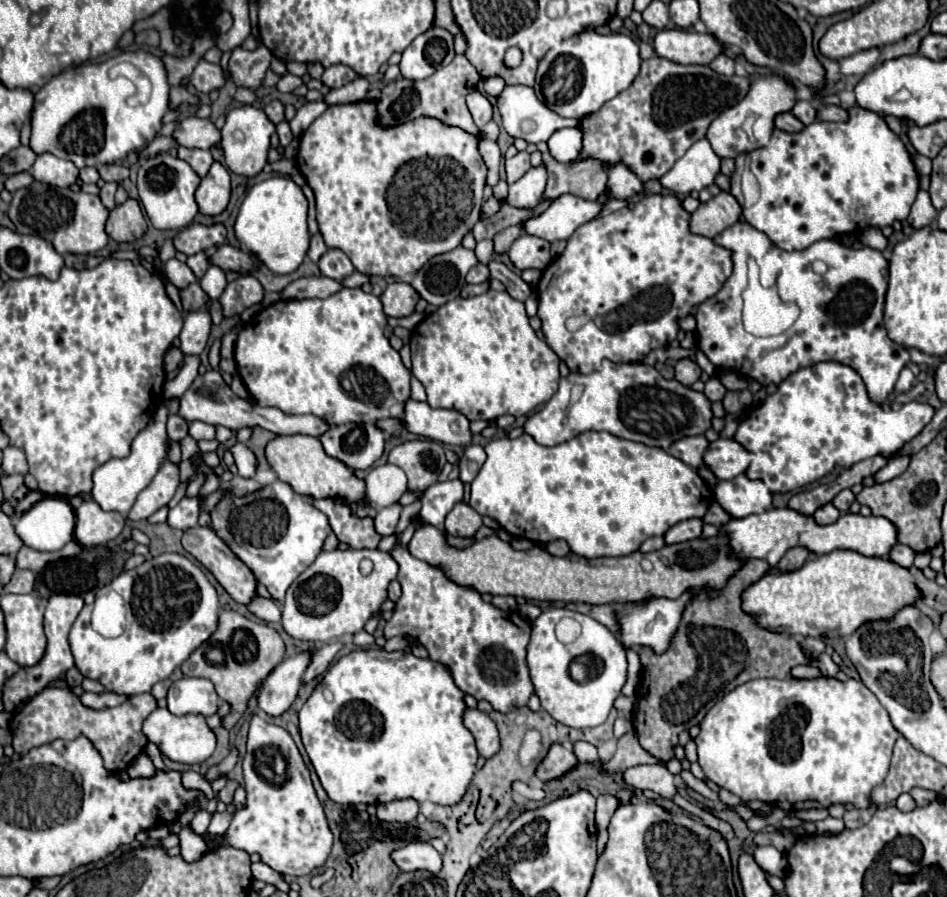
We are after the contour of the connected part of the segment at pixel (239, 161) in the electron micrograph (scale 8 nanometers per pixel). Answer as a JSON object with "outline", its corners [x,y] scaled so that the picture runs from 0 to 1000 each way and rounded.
{"outline":[[[256,117],[239,126],[239,137],[232,144],[232,162],[237,166],[237,179],[243,191],[249,195],[258,195],[260,200],[268,200],[272,193],[277,193],[281,179],[283,179],[283,166],[285,166],[285,153],[289,148],[287,135],[283,135],[281,126],[277,122],[270,122],[266,117]]]}

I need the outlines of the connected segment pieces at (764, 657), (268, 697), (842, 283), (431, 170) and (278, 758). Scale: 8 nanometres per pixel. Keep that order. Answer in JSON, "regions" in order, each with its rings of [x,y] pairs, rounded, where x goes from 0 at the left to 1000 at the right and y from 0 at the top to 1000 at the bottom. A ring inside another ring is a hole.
{"regions":[[[[790,625],[758,663],[739,661],[724,674],[720,692],[707,715],[705,726],[691,728],[686,721],[676,721],[678,761],[672,770],[674,793],[669,813],[676,831],[693,846],[712,846],[712,831],[720,813],[739,806],[739,788],[752,786],[777,768],[779,764],[800,755],[834,755],[834,746],[843,739],[853,739],[853,732],[843,724],[843,715],[834,708],[815,706],[803,699],[794,686],[784,679],[784,661],[811,637],[811,628]]],[[[317,728],[313,732],[300,735],[287,746],[287,750],[281,755],[275,770],[270,773],[270,784],[281,797],[294,799],[308,786],[325,737],[327,728]]],[[[779,246],[777,251],[769,253],[760,262],[754,264],[754,269],[767,278],[773,280],[773,293],[775,302],[756,327],[756,331],[750,331],[735,344],[735,360],[737,360],[737,382],[741,394],[760,411],[773,411],[781,418],[788,418],[790,423],[798,423],[803,429],[824,429],[832,418],[841,416],[843,411],[868,405],[868,402],[883,402],[889,407],[900,409],[912,425],[914,436],[919,447],[931,452],[938,440],[944,436],[944,427],[948,423],[948,416],[952,409],[961,405],[961,394],[957,387],[946,385],[931,360],[931,347],[933,347],[933,329],[938,320],[938,291],[933,284],[921,275],[910,275],[910,278],[900,278],[893,273],[887,273],[885,269],[868,266],[862,269],[857,275],[849,280],[826,280],[822,278],[809,260],[796,255],[788,246]],[[790,289],[796,289],[803,298],[803,313],[807,320],[817,320],[822,323],[824,331],[830,336],[841,336],[845,342],[845,353],[843,358],[828,371],[819,376],[798,376],[790,371],[784,365],[784,324],[790,318],[788,309],[788,298]],[[868,291],[867,303],[859,300],[859,293]]],[[[376,113],[376,115],[363,115],[363,117],[348,117],[317,153],[317,162],[315,162],[315,173],[313,173],[313,182],[317,193],[321,195],[321,200],[325,202],[327,211],[332,213],[334,220],[334,246],[338,253],[338,260],[342,264],[342,271],[348,278],[359,278],[367,284],[367,289],[372,291],[372,295],[386,307],[401,307],[401,309],[424,309],[424,307],[437,307],[452,289],[456,289],[458,284],[471,282],[482,278],[484,273],[488,273],[488,266],[492,260],[498,258],[498,253],[503,251],[503,246],[509,240],[509,224],[511,224],[511,206],[513,206],[513,195],[515,195],[515,186],[505,168],[507,162],[507,153],[501,148],[494,148],[486,142],[479,139],[471,139],[469,135],[460,133],[460,130],[439,130],[431,137],[422,137],[422,139],[403,139],[401,128],[399,128],[399,119],[395,113]]],[[[268,797],[264,804],[262,815],[262,833],[260,844],[256,848],[258,855],[258,880],[262,884],[260,889],[260,902],[249,904],[247,913],[243,918],[243,924],[237,933],[230,933],[222,946],[232,944],[237,938],[241,938],[249,946],[258,946],[260,951],[272,951],[275,958],[291,969],[298,975],[306,978],[319,978],[327,975],[332,969],[340,967],[344,962],[344,955],[351,944],[351,929],[346,924],[340,897],[334,889],[334,882],[327,871],[327,862],[319,848],[319,842],[315,839],[315,833],[310,831],[304,815],[300,815],[294,808],[281,806],[277,797]]]]}

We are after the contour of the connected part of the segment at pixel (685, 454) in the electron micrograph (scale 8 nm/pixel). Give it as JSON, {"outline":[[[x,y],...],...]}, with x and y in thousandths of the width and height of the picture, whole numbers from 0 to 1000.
{"outline":[[[743,485],[739,487],[722,487],[718,492],[714,492],[707,498],[707,505],[716,512],[720,512],[724,518],[729,518],[731,523],[748,523],[746,514],[743,514],[743,505],[748,501],[748,489]]]}

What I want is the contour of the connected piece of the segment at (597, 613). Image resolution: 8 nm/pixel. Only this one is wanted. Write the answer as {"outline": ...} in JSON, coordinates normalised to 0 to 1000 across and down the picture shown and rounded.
{"outline":[[[627,674],[623,686],[629,692],[634,692],[636,697],[640,697],[646,706],[655,706],[655,697],[650,692],[650,674],[648,677],[646,674]]]}

